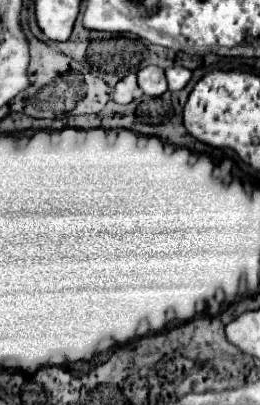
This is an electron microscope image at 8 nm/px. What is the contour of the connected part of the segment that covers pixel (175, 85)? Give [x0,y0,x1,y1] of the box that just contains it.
[165,66,191,90]

